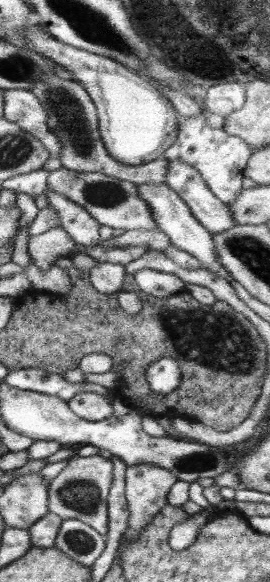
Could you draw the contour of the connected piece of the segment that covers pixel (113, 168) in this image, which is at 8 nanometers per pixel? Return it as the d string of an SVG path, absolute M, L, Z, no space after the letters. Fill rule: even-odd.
M43 75L30 91L43 103L47 113L47 126L57 135L62 146L60 161L63 167L70 171L98 172L107 176L127 180L133 184L161 184L165 182L168 171L168 160L164 157L140 165L126 165L115 160L106 149L98 131L98 116L96 106L85 87L71 79Z

